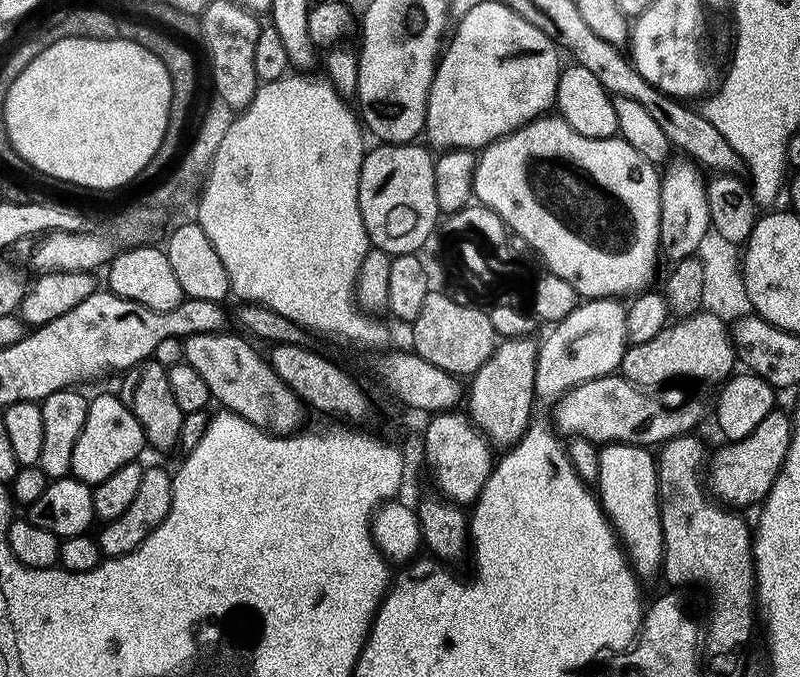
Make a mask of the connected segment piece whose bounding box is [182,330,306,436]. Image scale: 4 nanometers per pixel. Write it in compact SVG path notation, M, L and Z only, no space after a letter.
M231 331L183 337L183 363L198 370L206 386L210 386L212 400L220 403L221 409L246 418L246 422L274 436L293 435L303 425L300 423L304 420L306 405L290 386L286 386L286 382L282 382L282 378L278 378L278 374L274 374L267 359L256 353L257 345L251 339Z

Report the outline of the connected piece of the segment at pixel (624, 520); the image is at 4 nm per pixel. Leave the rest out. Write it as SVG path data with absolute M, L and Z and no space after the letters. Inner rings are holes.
M605 444L600 448L598 462L598 499L608 523L611 524L630 561L630 567L641 581L651 576L659 577L664 562L664 539L662 538L662 518L660 517L660 479L656 473L658 460L647 447L639 444Z

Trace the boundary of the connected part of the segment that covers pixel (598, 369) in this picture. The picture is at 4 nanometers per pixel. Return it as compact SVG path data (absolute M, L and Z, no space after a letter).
M588 298L577 303L576 307L563 313L564 320L560 320L552 328L552 333L543 341L539 341L536 349L536 362L546 364L546 380L548 384L558 390L559 396L565 396L576 384L593 380L605 374L612 374L619 369L625 348L629 347L626 318L628 309L616 298Z

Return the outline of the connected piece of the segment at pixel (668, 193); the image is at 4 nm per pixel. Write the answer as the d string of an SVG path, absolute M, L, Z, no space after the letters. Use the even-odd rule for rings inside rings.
M683 161L669 163L660 179L659 234L661 253L671 263L691 259L695 255L701 239L708 231L711 231L712 224L712 219L709 216L707 183L705 177L702 178L703 171L693 161Z

